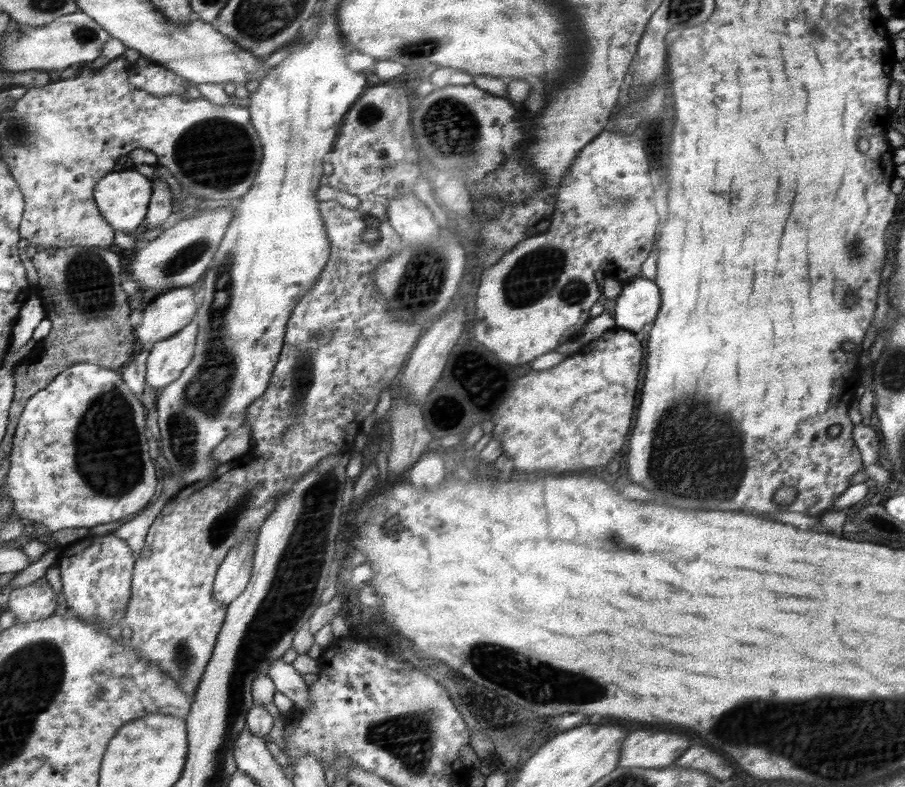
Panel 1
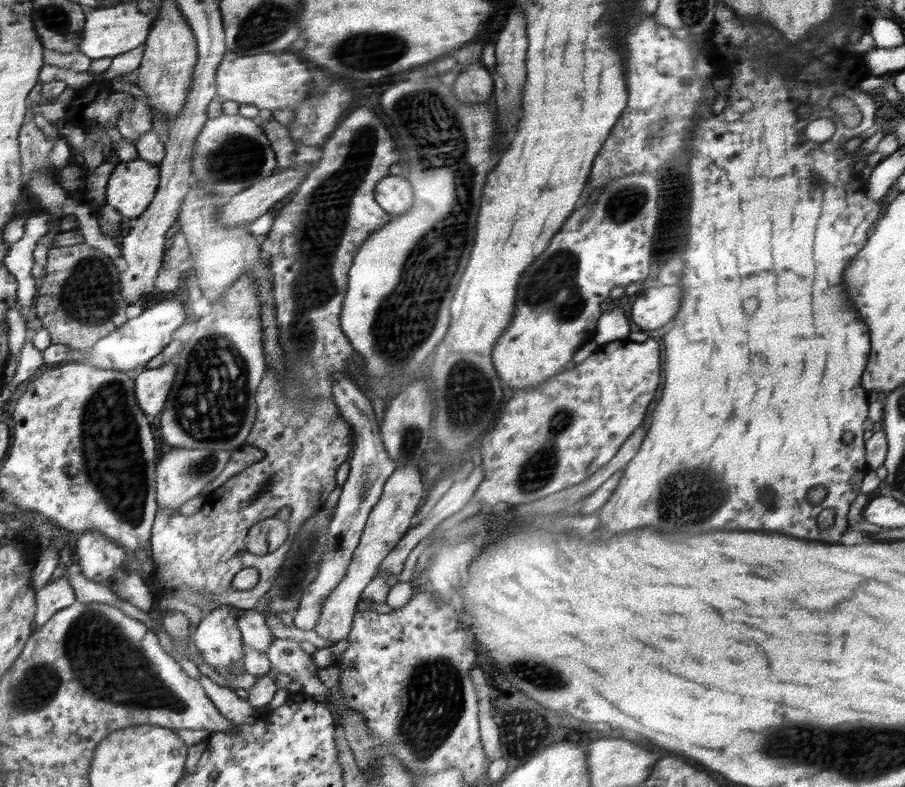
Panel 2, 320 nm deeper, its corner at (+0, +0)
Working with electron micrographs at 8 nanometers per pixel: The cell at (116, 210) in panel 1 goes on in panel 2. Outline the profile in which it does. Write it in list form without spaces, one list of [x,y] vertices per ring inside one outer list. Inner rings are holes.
[[[146,159],[117,164],[107,182],[106,204],[113,206],[125,221],[131,223],[142,216],[155,200],[161,175],[159,165]]]

